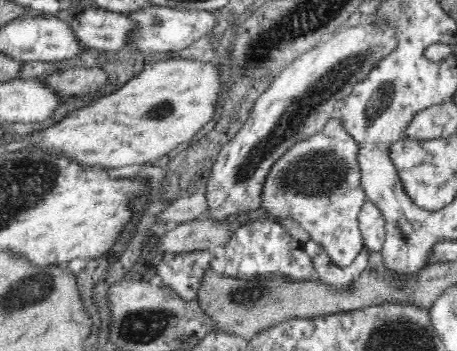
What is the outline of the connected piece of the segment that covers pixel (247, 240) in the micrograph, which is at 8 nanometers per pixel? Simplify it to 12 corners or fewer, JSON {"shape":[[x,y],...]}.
{"shape":[[264,217],[225,245],[226,273],[318,277],[303,244]]}

